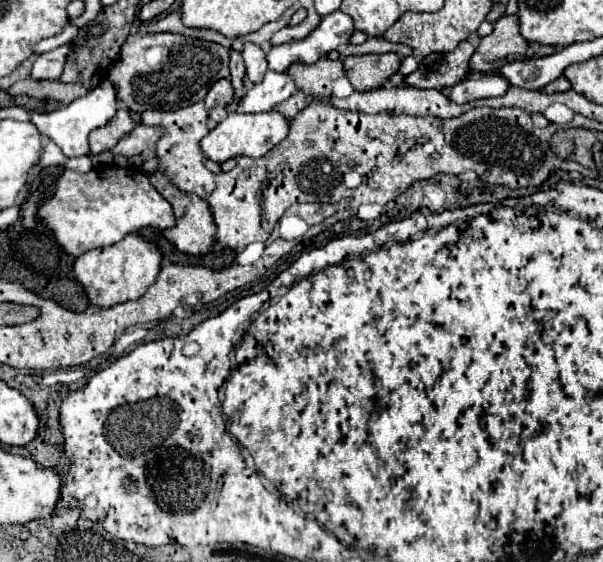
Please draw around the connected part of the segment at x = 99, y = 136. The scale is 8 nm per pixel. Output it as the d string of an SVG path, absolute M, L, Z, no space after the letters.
M118 109L116 115L104 127L98 127L98 129L94 129L90 133L90 149L92 149L92 155L112 149L134 127L136 127L136 121L132 119L130 111L128 109Z

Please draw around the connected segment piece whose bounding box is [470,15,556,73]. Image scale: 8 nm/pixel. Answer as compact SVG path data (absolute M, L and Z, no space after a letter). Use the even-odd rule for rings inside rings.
M504 15L494 23L494 31L488 37L480 39L480 45L470 59L470 71L492 73L510 61L510 55L544 57L552 55L554 51L556 47L552 45L528 43L520 35L520 19L516 19L516 15Z

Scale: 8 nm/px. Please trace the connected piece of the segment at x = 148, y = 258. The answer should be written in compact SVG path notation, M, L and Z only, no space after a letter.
M132 233L126 235L122 241L110 247L98 247L92 251L86 251L74 261L74 273L76 279L84 285L90 303L98 307L112 307L116 303L132 301L144 295L144 291L156 281L160 273L162 263L162 251L154 241L146 241L144 237Z

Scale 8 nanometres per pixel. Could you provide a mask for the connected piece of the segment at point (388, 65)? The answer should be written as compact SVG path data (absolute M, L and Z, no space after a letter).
M364 55L364 57L346 57L344 71L356 91L370 91L382 87L390 75L400 67L400 55Z

